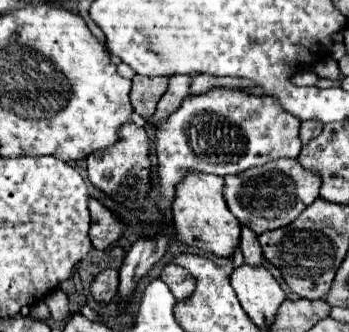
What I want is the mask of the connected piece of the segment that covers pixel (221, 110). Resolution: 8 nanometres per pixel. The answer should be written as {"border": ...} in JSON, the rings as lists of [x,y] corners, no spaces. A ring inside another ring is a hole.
{"border":[[[212,89],[204,95],[188,95],[176,113],[172,113],[166,121],[156,127],[156,155],[158,155],[158,181],[162,185],[158,205],[162,209],[170,209],[174,199],[174,187],[182,179],[186,171],[214,173],[214,175],[238,175],[250,167],[260,167],[268,161],[276,159],[296,159],[302,145],[298,139],[300,121],[290,113],[282,111],[282,107],[272,97],[256,97],[246,95],[238,89]]]}

